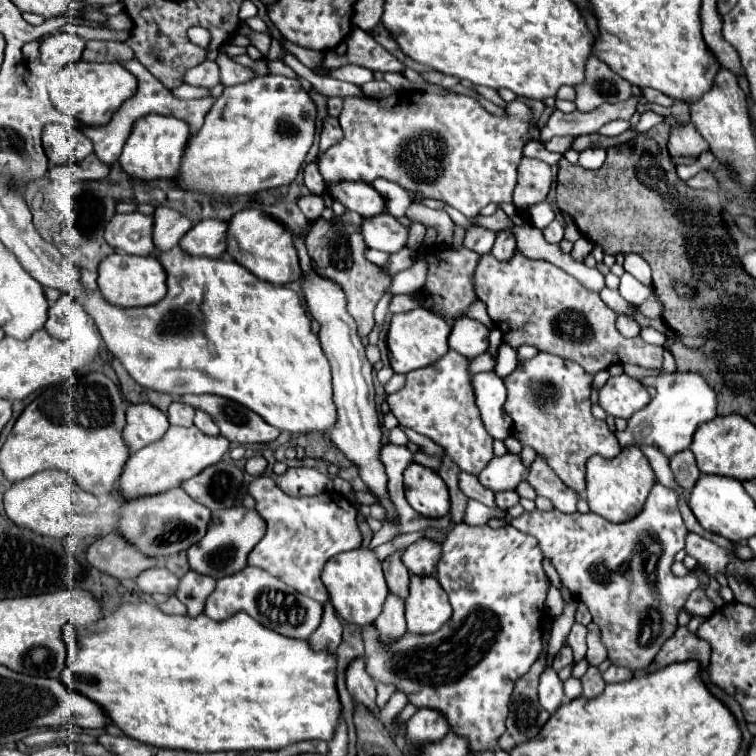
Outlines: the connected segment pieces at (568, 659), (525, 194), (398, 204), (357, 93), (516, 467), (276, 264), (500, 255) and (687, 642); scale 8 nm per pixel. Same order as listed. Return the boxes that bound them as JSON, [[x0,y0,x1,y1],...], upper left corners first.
[[553,647,573,671],[513,157,551,219],[373,179,413,219],[281,49,363,97],[479,455,525,493],[227,209,301,285],[491,229,515,261],[647,627,711,673]]

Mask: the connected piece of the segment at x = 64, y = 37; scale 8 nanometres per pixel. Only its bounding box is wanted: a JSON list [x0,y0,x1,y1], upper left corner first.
[39,33,85,67]

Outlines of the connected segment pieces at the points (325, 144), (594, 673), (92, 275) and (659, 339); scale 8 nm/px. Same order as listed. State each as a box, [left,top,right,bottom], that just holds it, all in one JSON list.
[[319,117,343,153],[581,667,605,699],[81,269,97,291],[640,328,666,345]]

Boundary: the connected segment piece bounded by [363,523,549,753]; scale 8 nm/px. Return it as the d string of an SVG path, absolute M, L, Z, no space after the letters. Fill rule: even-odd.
M465 523L451 529L443 543L443 551L445 553L437 565L437 581L449 595L453 607L451 621L431 635L417 637L405 633L405 637L389 649L381 649L381 645L373 641L373 629L363 627L367 671L381 683L397 685L397 689L409 697L409 703L441 711L451 729L469 739L471 753L483 749L495 751L497 741L505 731L505 717L513 685L543 653L541 621L549 587L549 577L541 567L543 551L539 549L535 537L517 531L513 525L491 529L489 525L469 527Z

